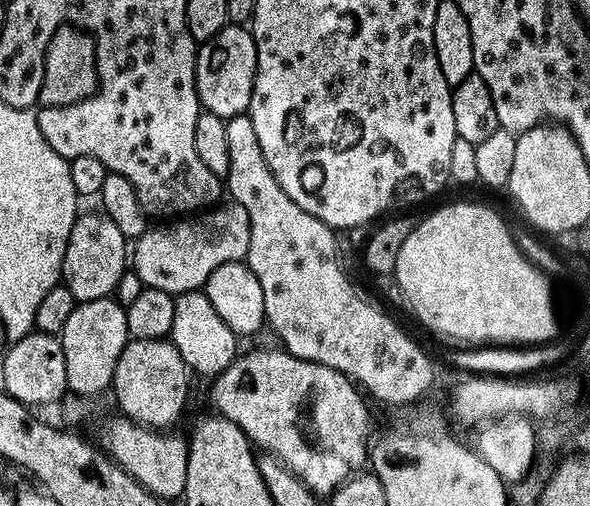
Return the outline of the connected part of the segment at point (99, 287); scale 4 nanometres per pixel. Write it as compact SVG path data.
M81 212L70 231L66 255L62 263L62 284L76 297L77 302L112 297L118 279L126 272L126 238L115 223L103 212Z

